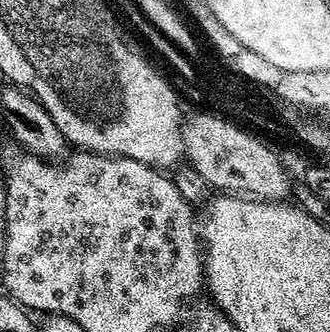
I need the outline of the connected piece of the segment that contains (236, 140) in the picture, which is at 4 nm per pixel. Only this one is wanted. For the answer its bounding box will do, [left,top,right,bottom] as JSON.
[183,112,291,202]

